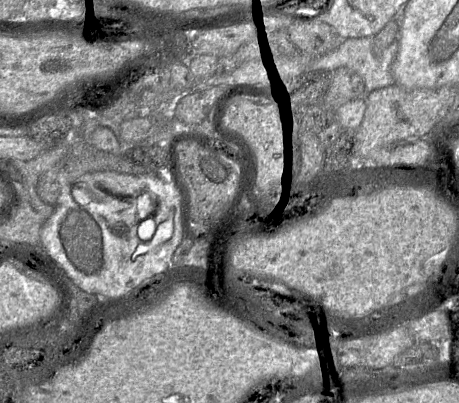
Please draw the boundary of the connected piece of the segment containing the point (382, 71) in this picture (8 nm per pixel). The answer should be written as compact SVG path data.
M372 37L347 38L335 50L316 57L311 64L311 72L335 71L346 67L359 74L365 83L366 93L394 84L392 63L398 52L398 42L393 42L381 54L374 54L374 40Z

